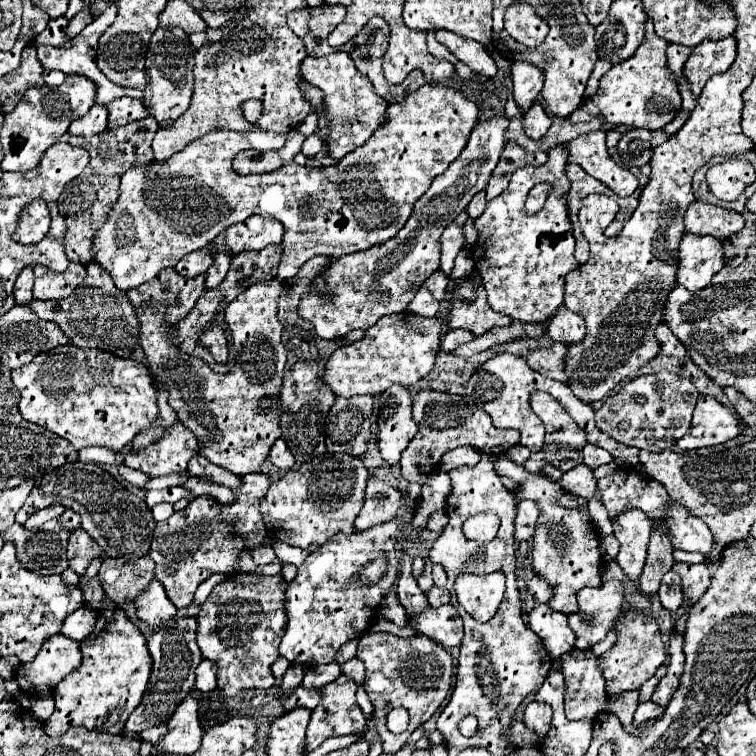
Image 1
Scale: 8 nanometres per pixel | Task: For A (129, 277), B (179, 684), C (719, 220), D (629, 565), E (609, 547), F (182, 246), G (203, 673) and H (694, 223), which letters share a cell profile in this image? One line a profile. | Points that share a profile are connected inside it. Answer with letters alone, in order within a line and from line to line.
A F
B
C H
D
E
G

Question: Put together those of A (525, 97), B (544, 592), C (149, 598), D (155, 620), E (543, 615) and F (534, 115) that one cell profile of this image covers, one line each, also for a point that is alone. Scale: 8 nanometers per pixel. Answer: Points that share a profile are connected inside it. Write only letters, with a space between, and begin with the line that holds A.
A
B
C D
E
F

